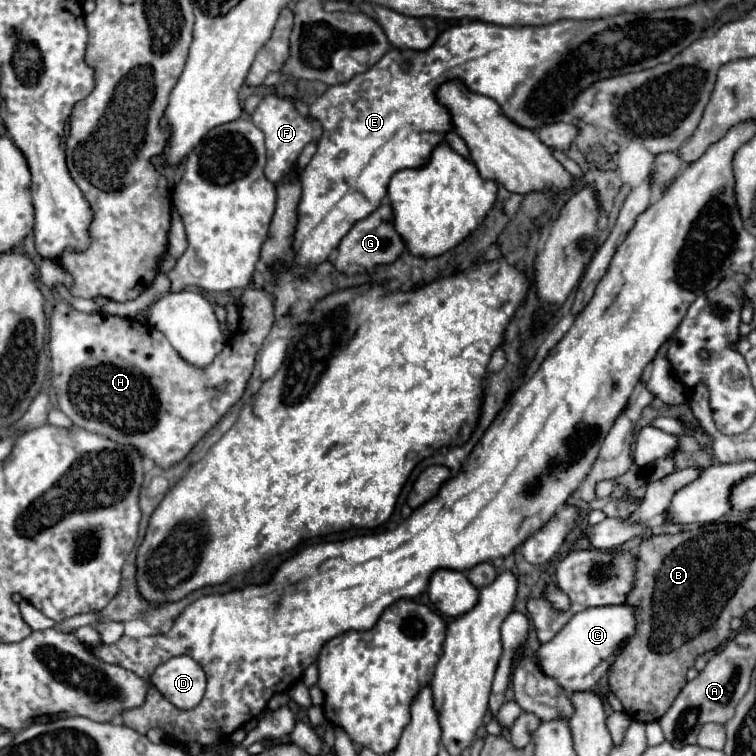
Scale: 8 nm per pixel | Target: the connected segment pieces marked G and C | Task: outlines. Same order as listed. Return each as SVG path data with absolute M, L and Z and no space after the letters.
M382 204L376 208L370 216L356 222L352 230L342 238L338 246L338 256L334 260L336 270L344 274L356 274L356 272L372 272L378 264L390 264L394 262L404 250L404 240L394 228L394 212L390 204Z
M618 604L618 606L588 608L576 614L550 642L542 644L536 652L536 658L540 660L540 668L544 668L544 672L552 676L568 692L592 690L596 682L612 668L618 656L616 652L634 634L636 634L634 606Z

